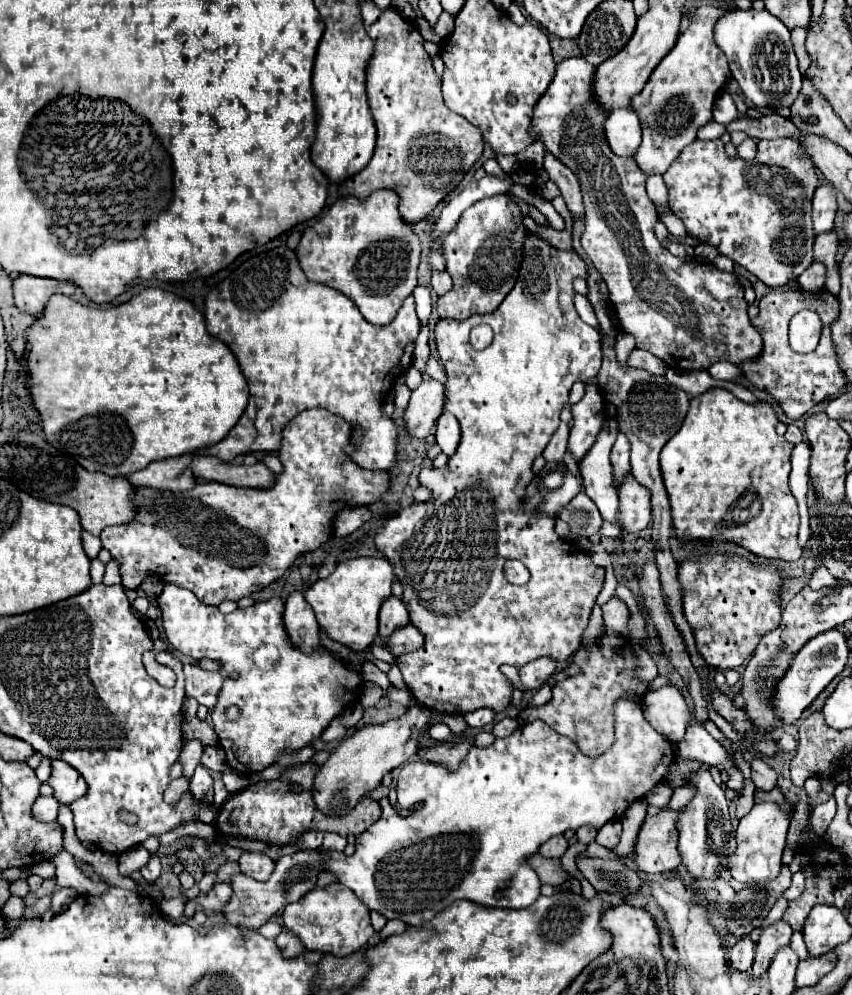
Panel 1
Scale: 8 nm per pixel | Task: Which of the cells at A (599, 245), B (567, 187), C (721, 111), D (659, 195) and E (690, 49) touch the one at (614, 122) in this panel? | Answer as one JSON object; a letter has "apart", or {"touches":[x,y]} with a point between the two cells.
{"A":{"touches":[607,142]},"B":"apart","C":"apart","D":"apart","E":{"touches":[640,129]}}

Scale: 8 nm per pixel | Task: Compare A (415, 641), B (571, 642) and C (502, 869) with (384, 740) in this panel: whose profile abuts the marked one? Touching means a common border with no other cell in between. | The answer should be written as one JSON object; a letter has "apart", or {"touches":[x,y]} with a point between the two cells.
{"A":"apart","B":{"touches":[422,706]},"C":{"touches":[406,762]}}

